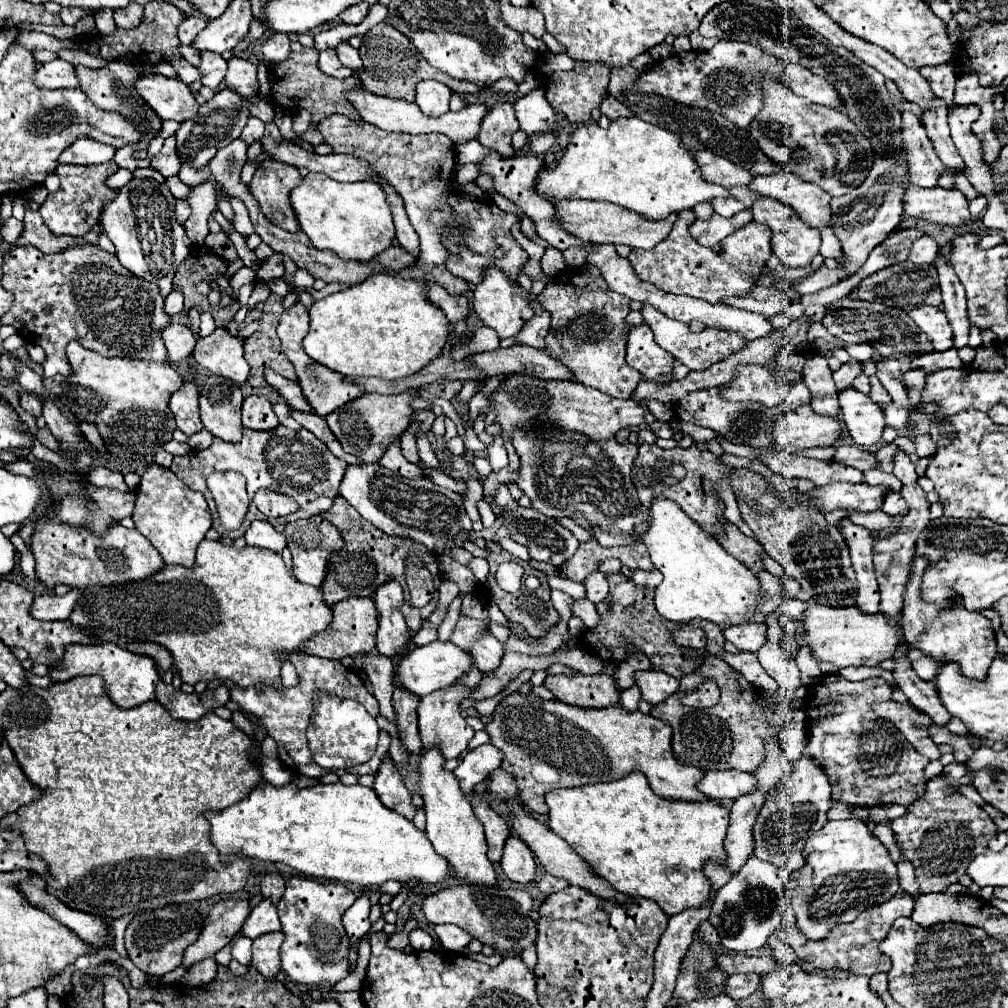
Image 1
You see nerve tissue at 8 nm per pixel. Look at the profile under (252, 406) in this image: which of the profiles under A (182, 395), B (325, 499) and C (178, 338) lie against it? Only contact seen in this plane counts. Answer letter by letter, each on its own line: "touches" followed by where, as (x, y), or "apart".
A: apart
B: touches (260, 430)
C: apart

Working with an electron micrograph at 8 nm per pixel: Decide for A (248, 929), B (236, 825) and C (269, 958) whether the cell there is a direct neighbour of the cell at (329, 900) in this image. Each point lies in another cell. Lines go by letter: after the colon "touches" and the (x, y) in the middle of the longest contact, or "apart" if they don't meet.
A: touches (278, 915)
B: touches (324, 880)
C: touches (280, 948)

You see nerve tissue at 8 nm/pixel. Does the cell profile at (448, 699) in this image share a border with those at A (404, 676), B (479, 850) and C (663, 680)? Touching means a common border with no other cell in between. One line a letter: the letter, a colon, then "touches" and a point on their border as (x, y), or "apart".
A: touches (438, 688)
B: touches (440, 749)
C: apart

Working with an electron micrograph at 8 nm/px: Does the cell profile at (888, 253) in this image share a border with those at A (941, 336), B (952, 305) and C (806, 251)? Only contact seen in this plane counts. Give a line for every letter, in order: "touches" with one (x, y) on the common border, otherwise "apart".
A: apart
B: apart
C: apart

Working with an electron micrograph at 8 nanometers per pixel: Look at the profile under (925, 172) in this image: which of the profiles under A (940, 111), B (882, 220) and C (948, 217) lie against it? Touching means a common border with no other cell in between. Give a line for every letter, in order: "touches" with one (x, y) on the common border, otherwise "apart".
A: touches (933, 146)
B: touches (907, 163)
C: touches (920, 186)

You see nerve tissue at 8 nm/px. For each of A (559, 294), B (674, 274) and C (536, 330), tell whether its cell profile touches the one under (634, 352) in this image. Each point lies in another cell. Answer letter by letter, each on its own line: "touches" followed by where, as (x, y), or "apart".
A: touches (625, 357)
B: apart
C: apart

